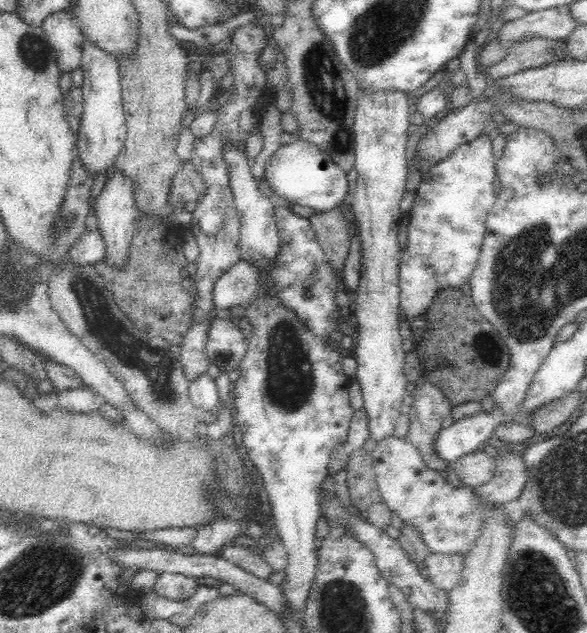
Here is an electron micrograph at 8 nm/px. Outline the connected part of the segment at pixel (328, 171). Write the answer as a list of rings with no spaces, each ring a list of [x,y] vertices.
[[[292,140],[272,155],[264,171],[264,178],[274,190],[275,200],[298,206],[308,206],[314,210],[330,210],[342,207],[348,191],[346,172],[330,158],[318,145],[302,140]]]

